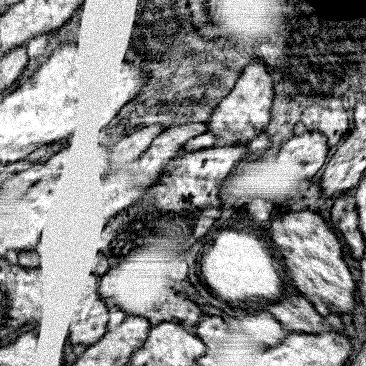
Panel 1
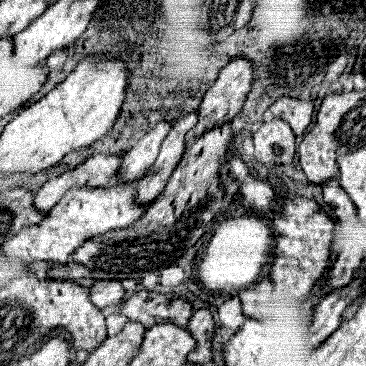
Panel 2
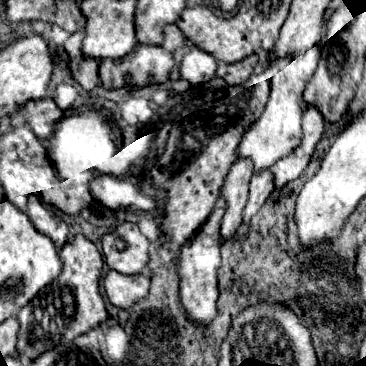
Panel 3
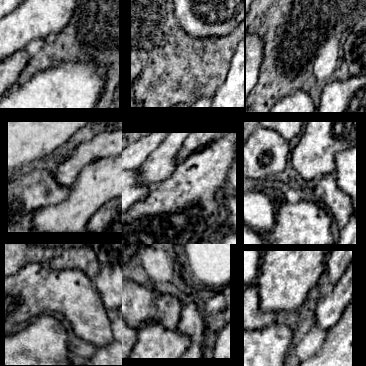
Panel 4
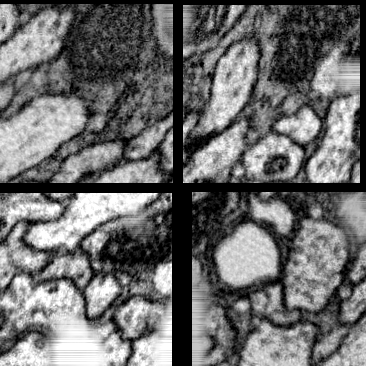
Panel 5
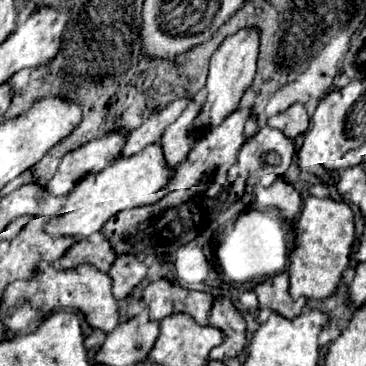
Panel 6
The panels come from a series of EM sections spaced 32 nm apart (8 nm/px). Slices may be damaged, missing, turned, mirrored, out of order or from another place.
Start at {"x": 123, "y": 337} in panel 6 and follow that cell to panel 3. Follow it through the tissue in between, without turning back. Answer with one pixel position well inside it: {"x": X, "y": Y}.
{"x": 159, "y": 3}

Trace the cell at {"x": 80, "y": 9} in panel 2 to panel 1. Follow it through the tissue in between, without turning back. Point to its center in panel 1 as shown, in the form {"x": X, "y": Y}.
{"x": 47, "y": 8}

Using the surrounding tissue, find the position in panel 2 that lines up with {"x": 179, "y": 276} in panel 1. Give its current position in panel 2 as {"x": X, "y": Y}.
{"x": 171, "y": 283}

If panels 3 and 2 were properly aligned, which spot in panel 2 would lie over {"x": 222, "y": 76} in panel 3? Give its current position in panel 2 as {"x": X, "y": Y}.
{"x": 92, "y": 276}

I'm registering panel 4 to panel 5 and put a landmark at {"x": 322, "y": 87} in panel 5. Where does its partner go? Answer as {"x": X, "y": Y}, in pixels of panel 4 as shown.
{"x": 320, "y": 71}

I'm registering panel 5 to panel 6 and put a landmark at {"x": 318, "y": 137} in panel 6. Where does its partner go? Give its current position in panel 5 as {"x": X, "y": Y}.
{"x": 332, "y": 142}

